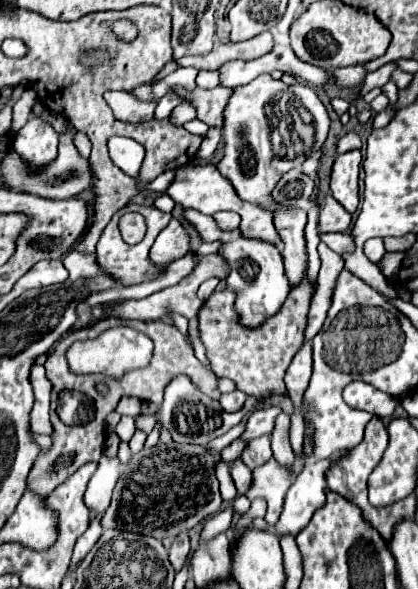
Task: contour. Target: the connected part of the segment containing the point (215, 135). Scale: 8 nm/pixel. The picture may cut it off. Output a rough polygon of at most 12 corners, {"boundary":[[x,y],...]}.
{"boundary":[[210,126],[197,155],[210,159],[221,140],[221,130]]}

